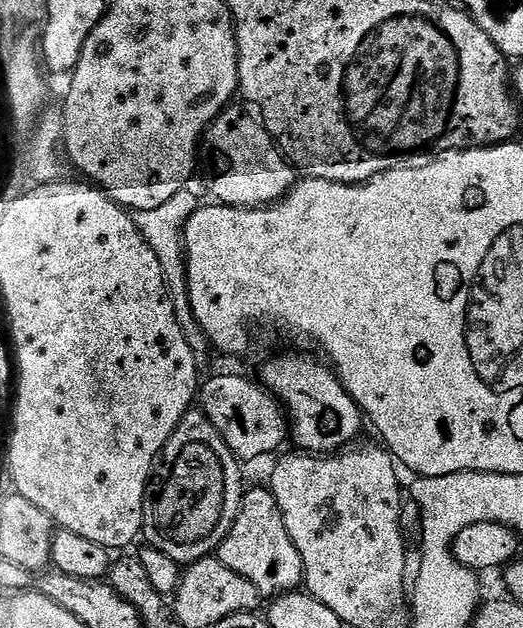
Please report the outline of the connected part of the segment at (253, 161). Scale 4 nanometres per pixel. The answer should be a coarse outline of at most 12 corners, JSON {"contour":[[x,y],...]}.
{"contour":[[229,107],[206,130],[219,204],[275,205],[298,180],[263,124]]}

